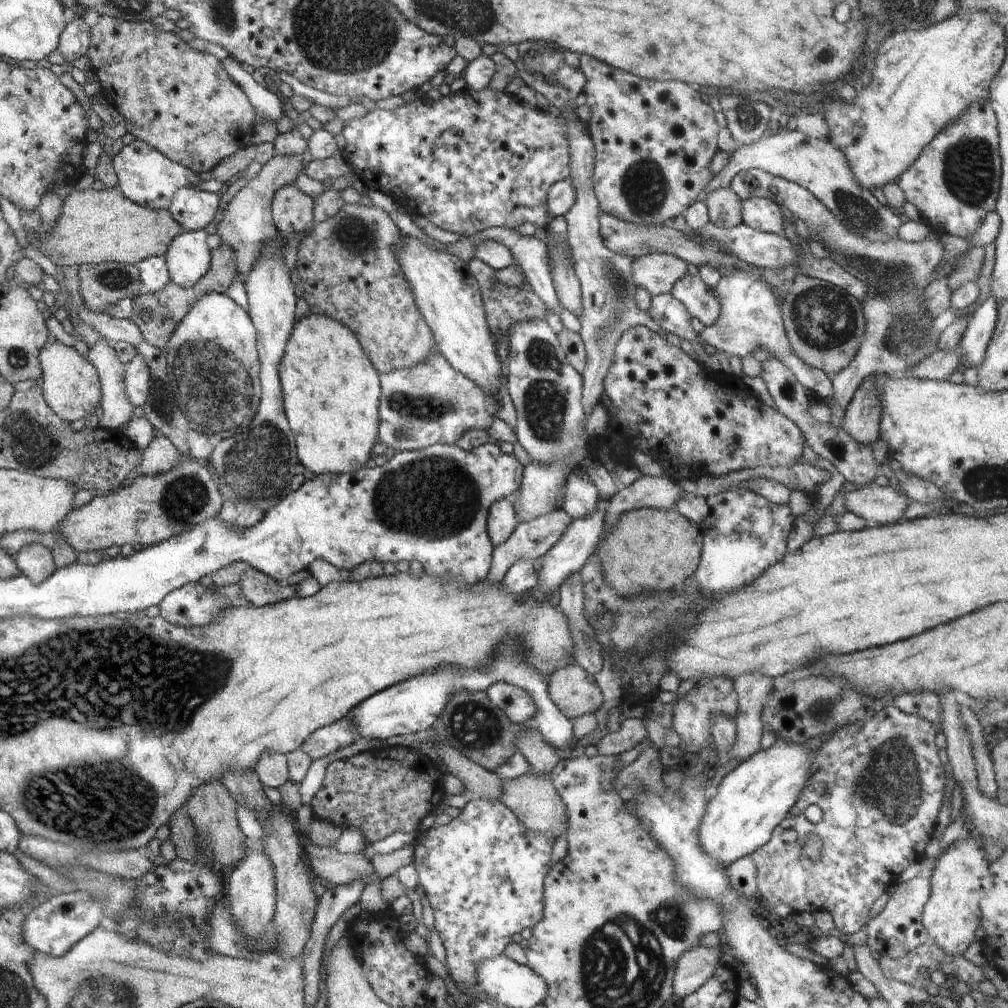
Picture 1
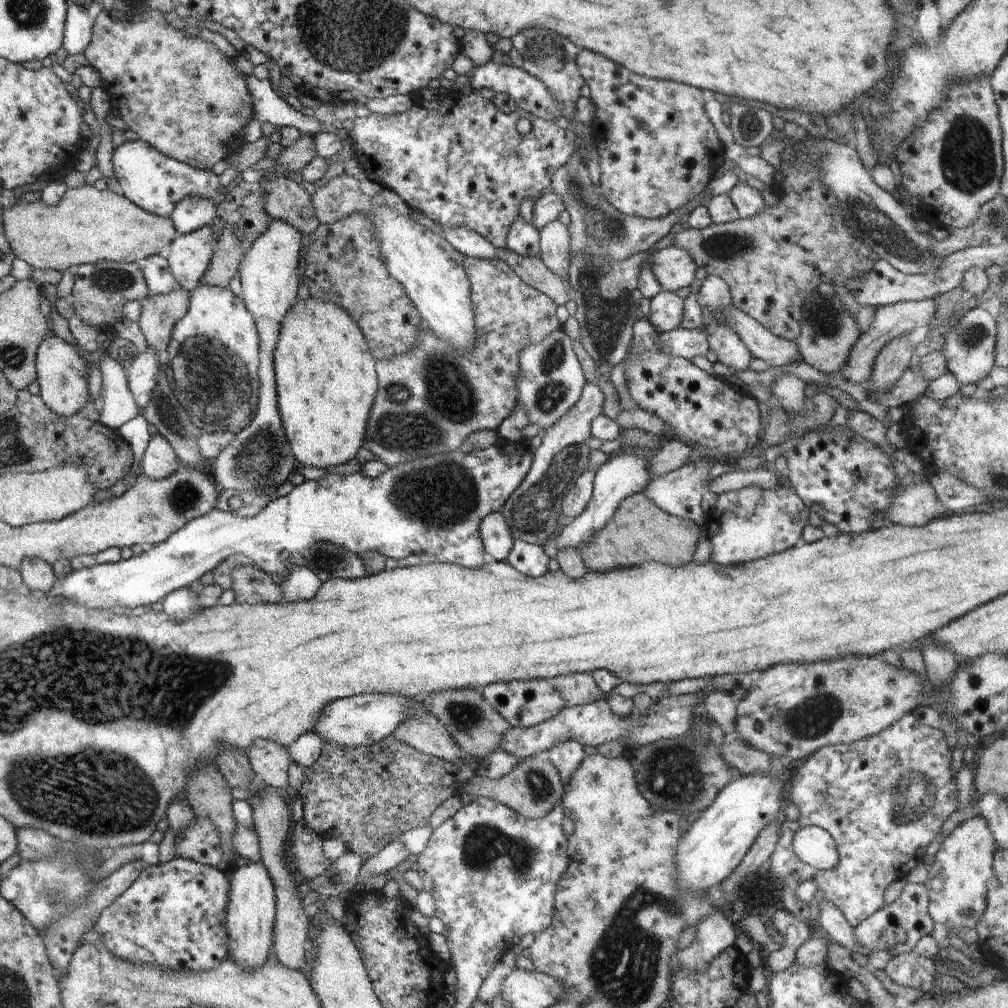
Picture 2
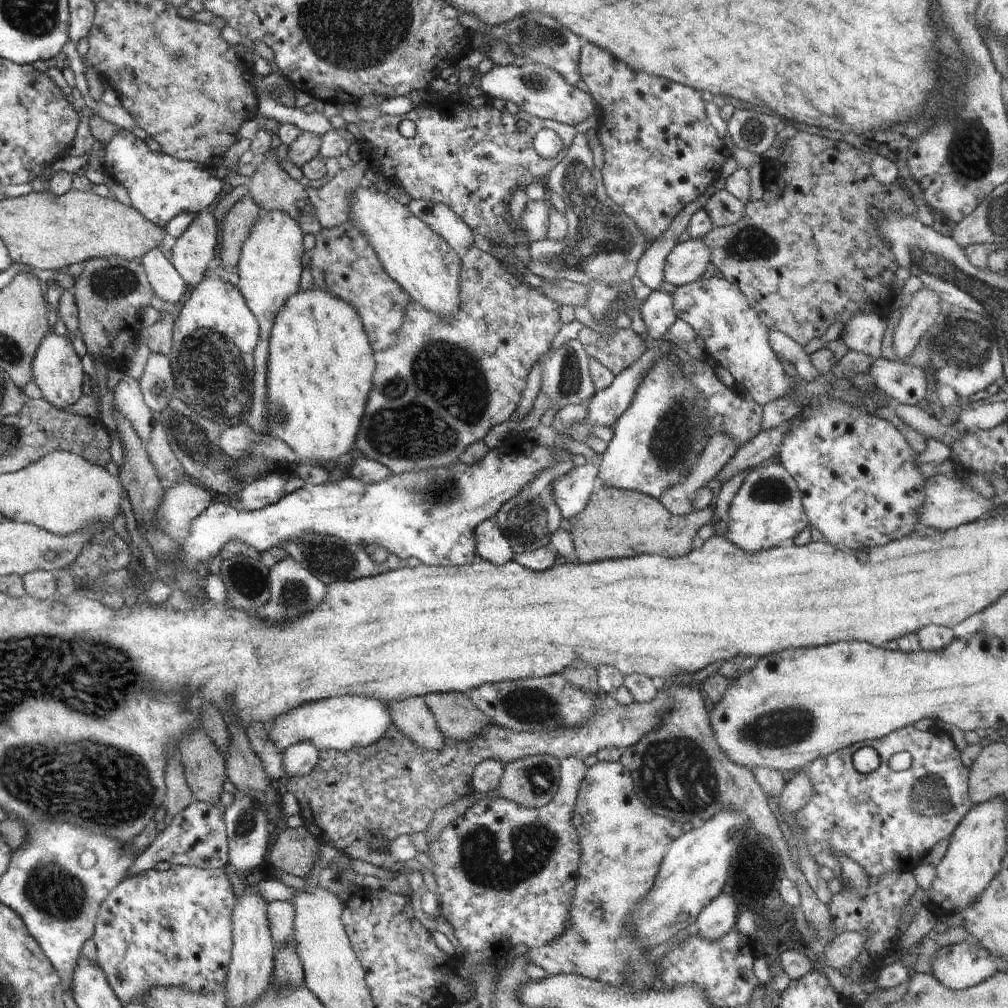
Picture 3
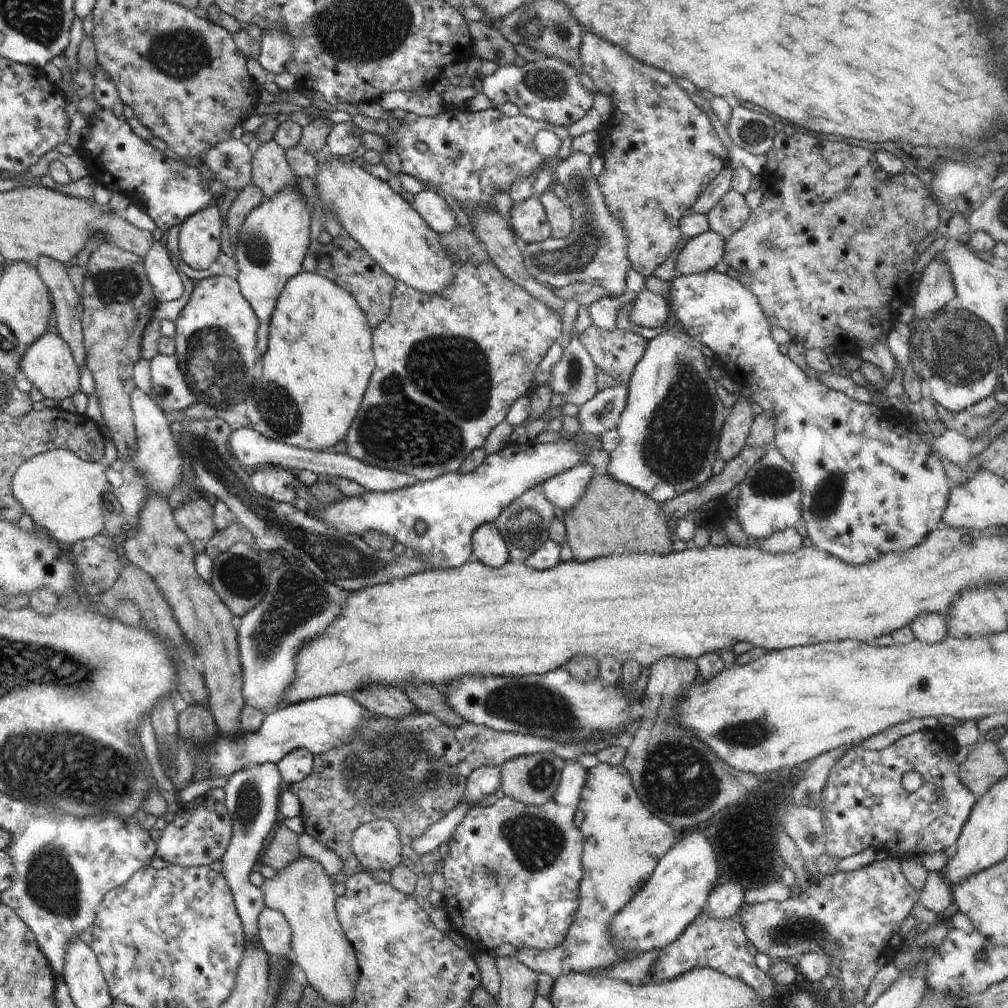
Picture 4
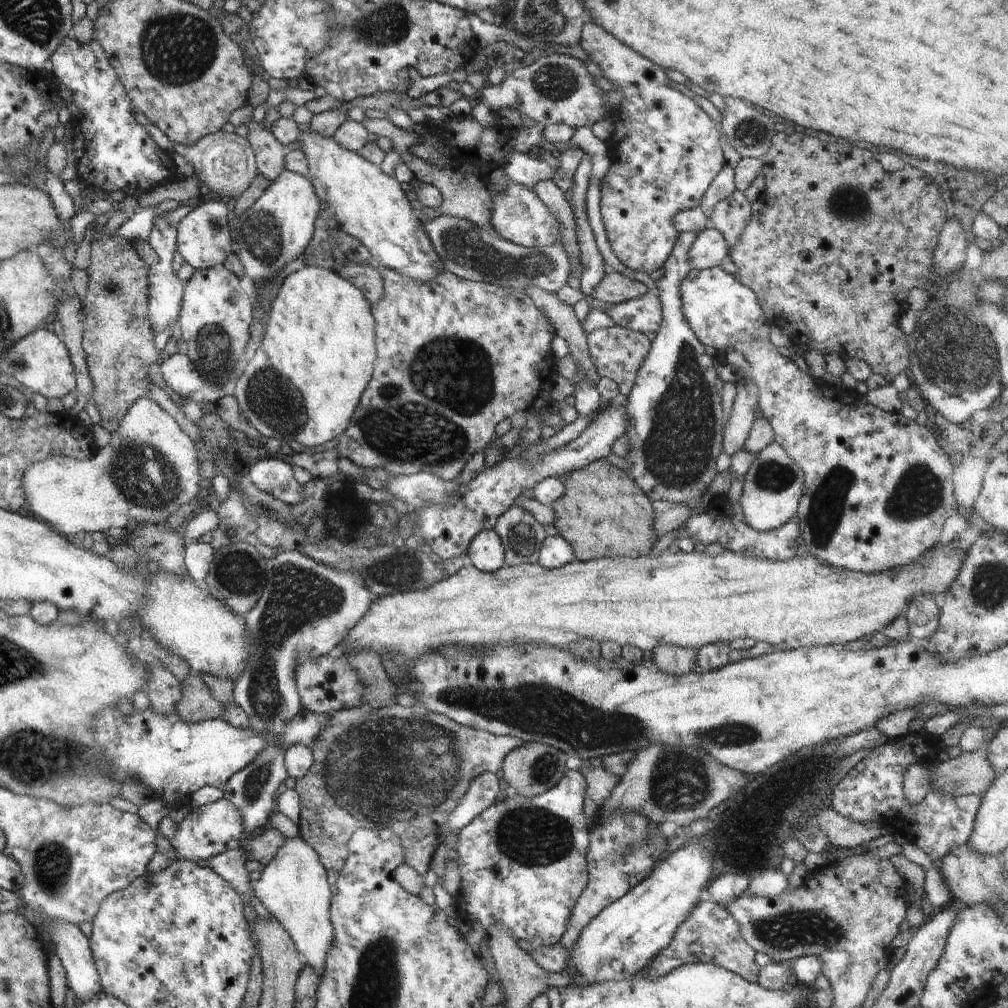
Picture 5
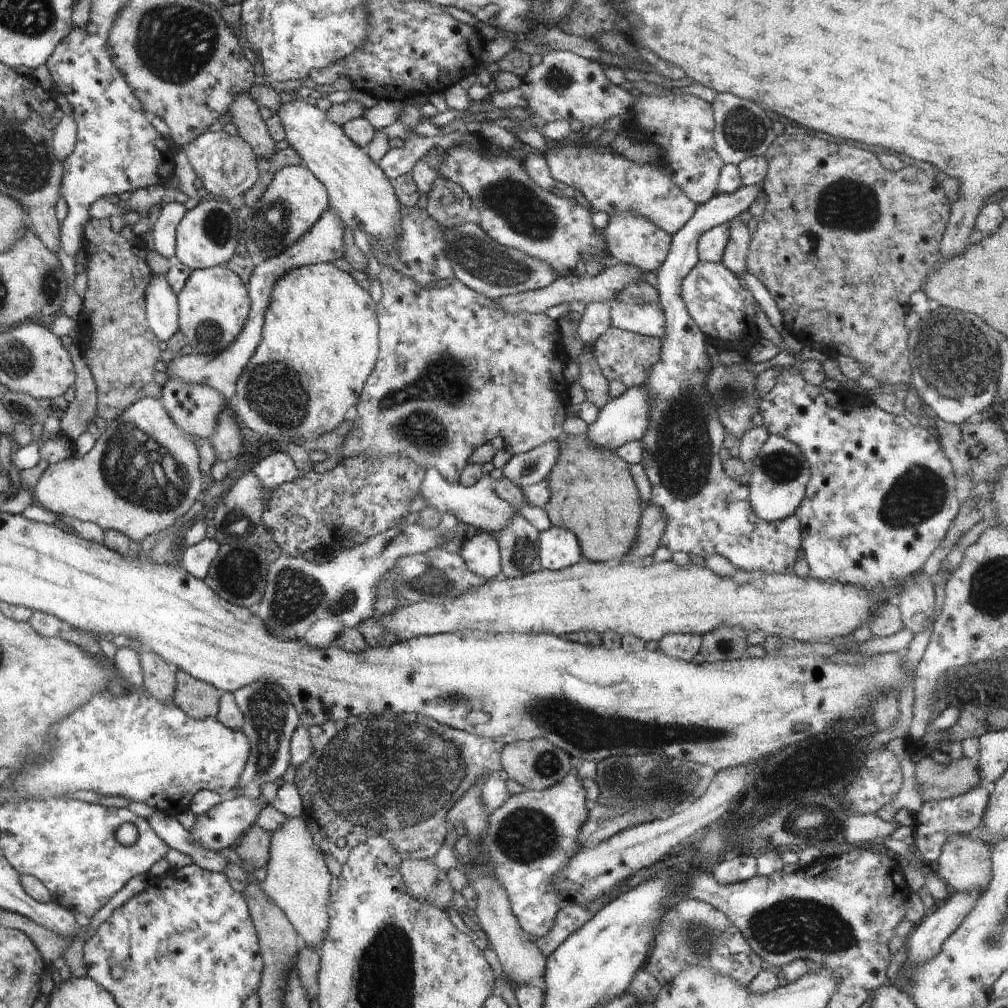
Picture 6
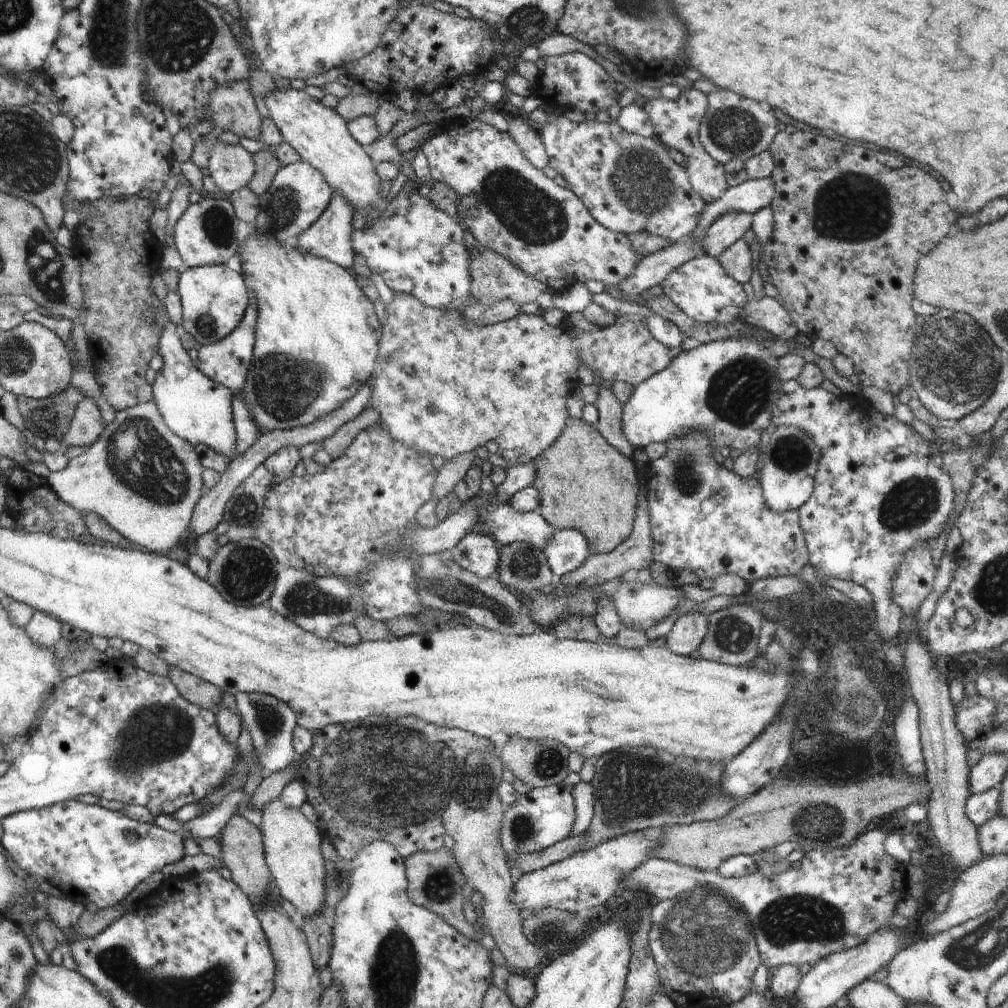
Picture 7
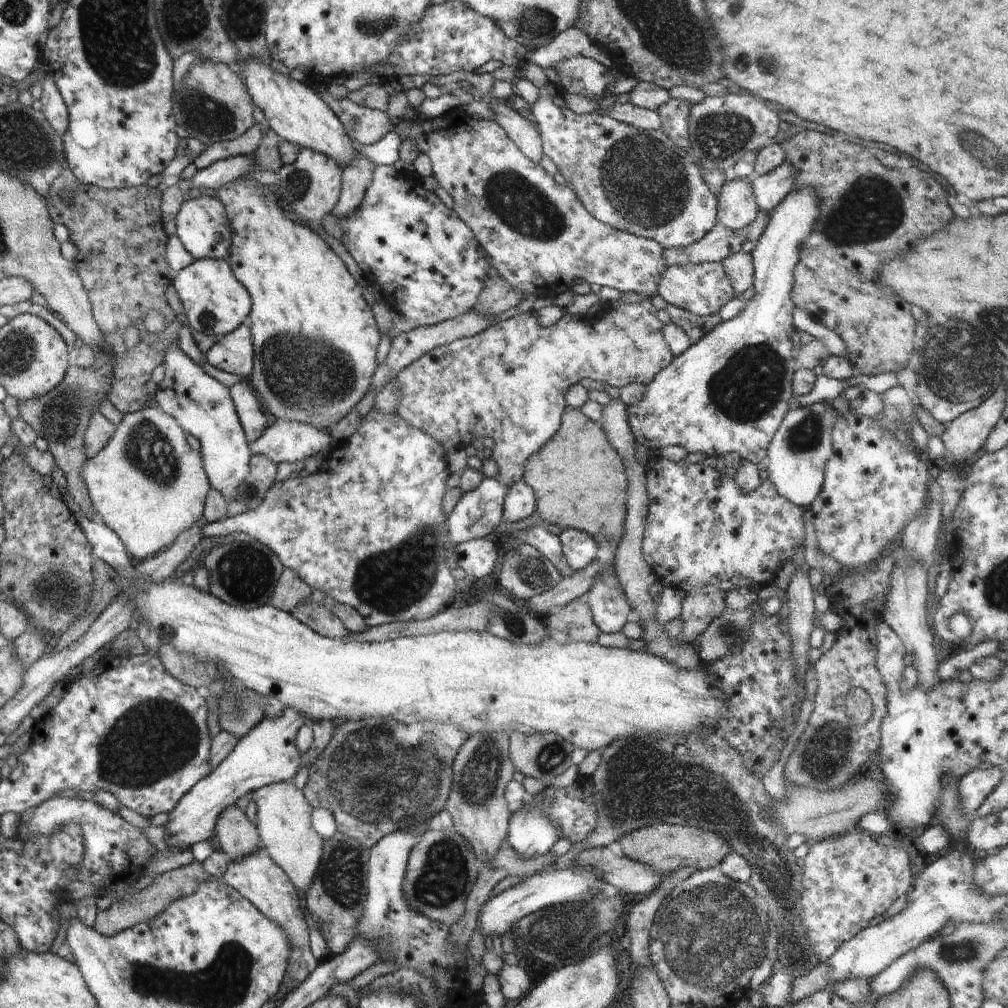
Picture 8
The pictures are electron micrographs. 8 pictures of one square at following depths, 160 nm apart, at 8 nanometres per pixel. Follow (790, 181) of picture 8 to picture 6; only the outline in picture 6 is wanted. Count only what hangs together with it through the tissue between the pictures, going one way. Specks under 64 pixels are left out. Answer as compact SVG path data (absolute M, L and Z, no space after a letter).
M744 184L730 194L716 194L705 203L699 204L690 220L678 232L671 235L668 256L662 266L656 270L658 279L656 290L659 292L661 309L665 316L665 336L662 338L661 359L652 367L650 376L644 384L657 400L651 414L648 432L642 440L646 447L640 464L644 467L651 484L650 500L652 504L662 509L665 516L666 526L659 546L668 548L670 552L687 552L694 556L702 556L705 560L712 554L720 554L740 570L788 575L794 573L794 564L801 548L801 524L795 514L772 523L759 519L753 513L747 485L741 484L737 479L731 479L722 469L723 462L718 452L722 450L725 430L706 384L706 375L712 366L706 353L708 344L705 334L692 320L681 297L682 280L699 261L697 244L700 236L721 223L730 223L738 219L744 210L749 210L749 206L760 194L763 192L759 185Z

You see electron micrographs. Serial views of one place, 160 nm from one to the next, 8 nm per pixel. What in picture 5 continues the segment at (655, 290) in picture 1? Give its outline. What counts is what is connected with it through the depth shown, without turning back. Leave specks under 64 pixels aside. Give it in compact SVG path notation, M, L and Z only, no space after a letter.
M714 226L699 232L689 248L689 259L696 270L720 267L729 258L729 246Z

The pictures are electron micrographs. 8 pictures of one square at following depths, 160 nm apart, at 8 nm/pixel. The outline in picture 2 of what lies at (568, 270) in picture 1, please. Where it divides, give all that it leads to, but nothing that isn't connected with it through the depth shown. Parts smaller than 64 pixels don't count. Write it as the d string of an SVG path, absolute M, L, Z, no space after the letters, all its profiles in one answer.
M556 219L549 222L539 230L539 256L542 262L555 275L561 276L568 281L570 266L569 250L572 236L569 234L567 225Z

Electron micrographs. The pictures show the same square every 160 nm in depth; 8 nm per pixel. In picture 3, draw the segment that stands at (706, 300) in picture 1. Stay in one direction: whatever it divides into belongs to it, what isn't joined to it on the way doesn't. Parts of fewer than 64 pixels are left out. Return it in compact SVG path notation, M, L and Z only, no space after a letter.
M769 331L768 338L772 350L777 356L788 360L795 366L800 379L808 383L817 379L820 373L812 366L808 354L803 352L802 346L780 331Z

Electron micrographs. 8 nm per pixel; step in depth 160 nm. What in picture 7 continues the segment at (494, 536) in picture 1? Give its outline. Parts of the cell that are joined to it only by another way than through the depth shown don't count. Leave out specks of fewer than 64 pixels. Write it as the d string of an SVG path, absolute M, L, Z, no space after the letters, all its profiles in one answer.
M469 533L451 550L452 560L476 576L496 576L501 556L494 541L491 534Z

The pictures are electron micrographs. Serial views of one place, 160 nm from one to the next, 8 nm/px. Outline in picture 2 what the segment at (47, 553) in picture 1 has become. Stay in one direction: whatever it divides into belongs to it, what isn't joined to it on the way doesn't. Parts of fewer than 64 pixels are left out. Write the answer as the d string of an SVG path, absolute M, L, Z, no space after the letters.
M24 559L19 571L25 590L45 594L58 582L53 565L40 559Z

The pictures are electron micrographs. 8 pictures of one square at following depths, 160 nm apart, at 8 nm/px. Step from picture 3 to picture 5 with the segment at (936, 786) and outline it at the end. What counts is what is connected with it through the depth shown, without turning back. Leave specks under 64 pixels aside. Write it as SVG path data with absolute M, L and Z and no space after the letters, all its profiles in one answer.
M906 734L888 739L871 749L844 778L841 777L840 783L831 790L834 797L831 806L857 823L876 823L894 835L900 834L906 841L920 847L934 863L940 862L954 847L960 847L969 840L983 797L979 794L956 796L930 790L920 804L907 802L903 791L906 769L918 762L936 760L944 747L941 736L930 734Z

